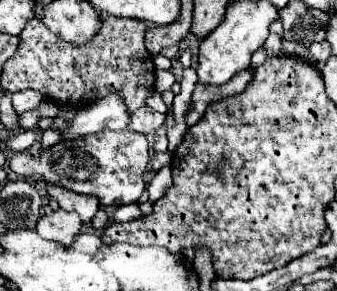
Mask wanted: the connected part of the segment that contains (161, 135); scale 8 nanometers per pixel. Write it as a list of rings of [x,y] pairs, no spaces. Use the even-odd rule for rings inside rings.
[[[168,111],[168,115],[166,115],[166,123],[162,125],[162,127],[158,127],[156,129],[156,133],[154,133],[154,151],[156,153],[162,153],[162,151],[166,151],[168,149],[168,139],[166,139],[166,131],[172,127],[172,113]]]

